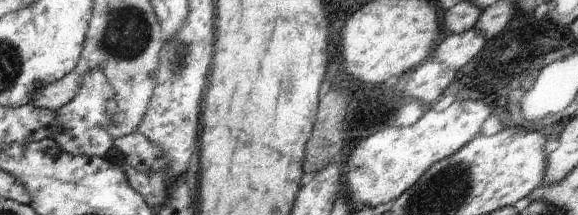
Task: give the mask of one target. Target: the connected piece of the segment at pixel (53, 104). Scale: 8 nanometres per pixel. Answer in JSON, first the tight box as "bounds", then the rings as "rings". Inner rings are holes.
{"bounds":[30,68,83,111],"rings":[[[79,68],[63,76],[60,80],[38,87],[33,91],[30,102],[41,109],[57,111],[67,102],[70,102],[74,95],[78,94],[82,72],[83,69]]]}

